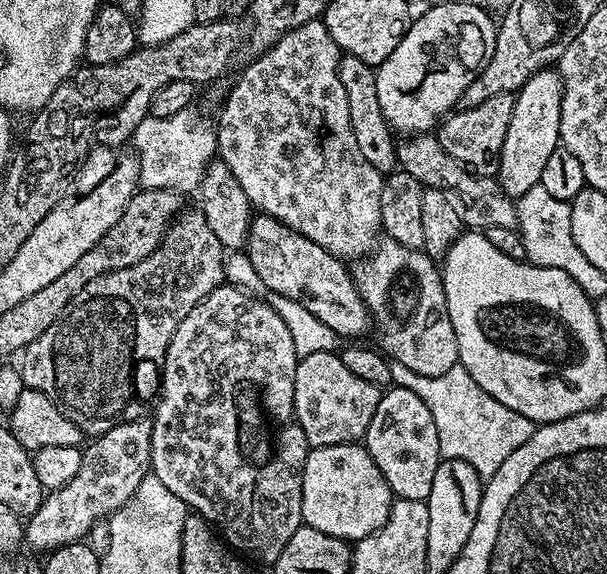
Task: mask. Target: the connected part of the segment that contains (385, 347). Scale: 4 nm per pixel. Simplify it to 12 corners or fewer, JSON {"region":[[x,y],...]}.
{"region":[[382,238],[353,265],[377,347],[421,376],[458,363],[435,261]]}

